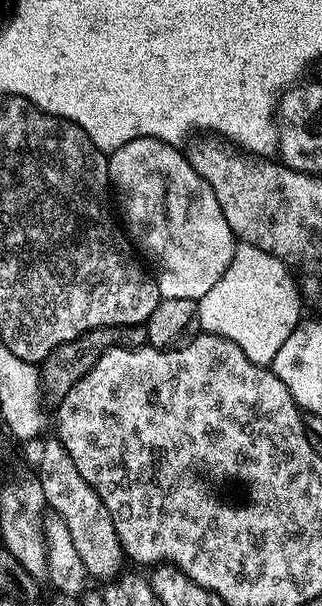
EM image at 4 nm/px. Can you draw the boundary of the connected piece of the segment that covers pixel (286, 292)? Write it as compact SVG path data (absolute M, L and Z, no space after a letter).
M250 246L236 247L229 270L197 301L197 324L204 333L225 336L237 342L254 364L274 365L277 350L301 323L299 288L292 269L277 258Z

